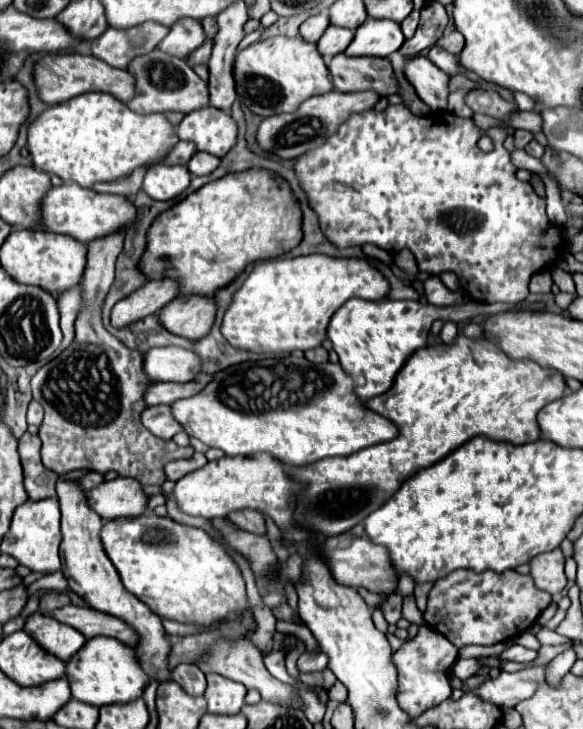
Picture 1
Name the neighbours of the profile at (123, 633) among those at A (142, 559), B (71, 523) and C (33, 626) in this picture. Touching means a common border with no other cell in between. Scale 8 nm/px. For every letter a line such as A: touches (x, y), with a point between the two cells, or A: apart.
A: apart
B: touches (121, 621)
C: touches (67, 625)

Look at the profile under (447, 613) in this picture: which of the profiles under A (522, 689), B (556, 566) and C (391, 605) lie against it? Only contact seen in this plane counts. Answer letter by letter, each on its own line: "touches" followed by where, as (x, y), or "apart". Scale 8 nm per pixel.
A: apart
B: touches (539, 587)
C: apart

